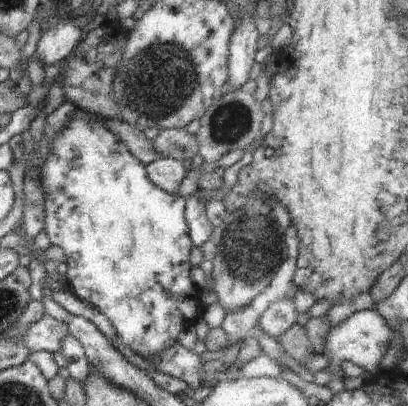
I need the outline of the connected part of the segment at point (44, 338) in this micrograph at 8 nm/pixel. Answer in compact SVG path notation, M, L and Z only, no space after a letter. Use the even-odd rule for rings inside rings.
M49 315L32 323L24 336L24 346L30 352L48 351L53 354L62 349L62 339L69 333L64 322L57 321Z

